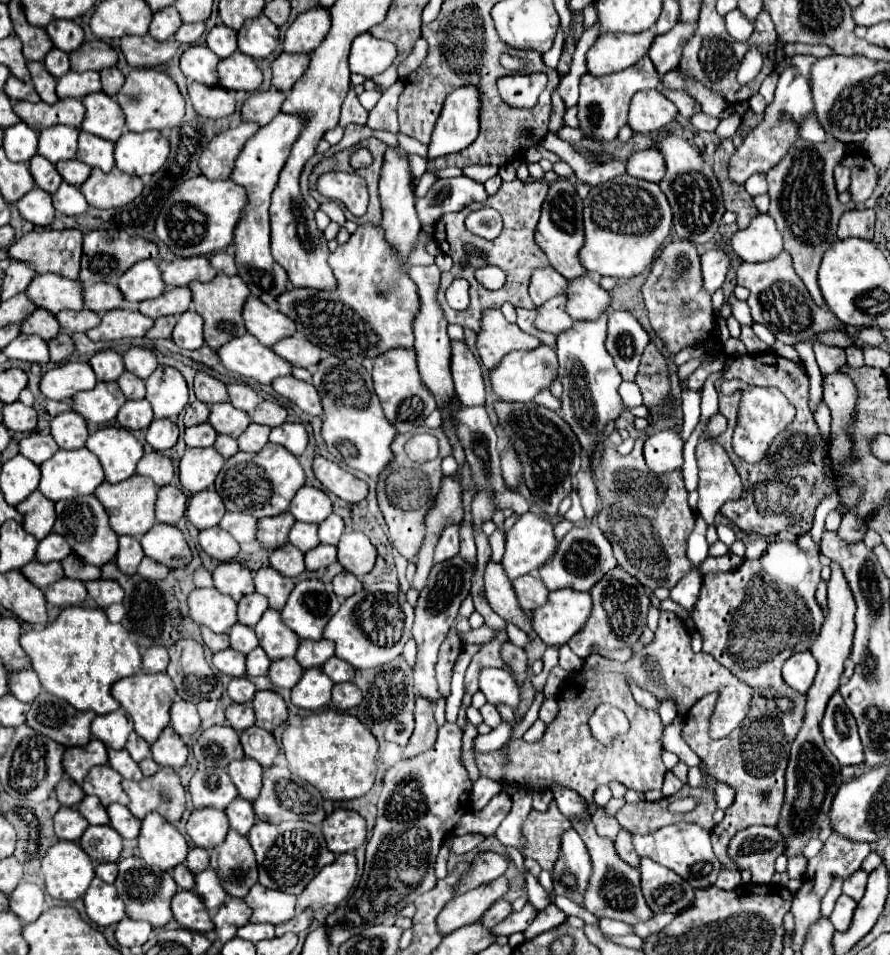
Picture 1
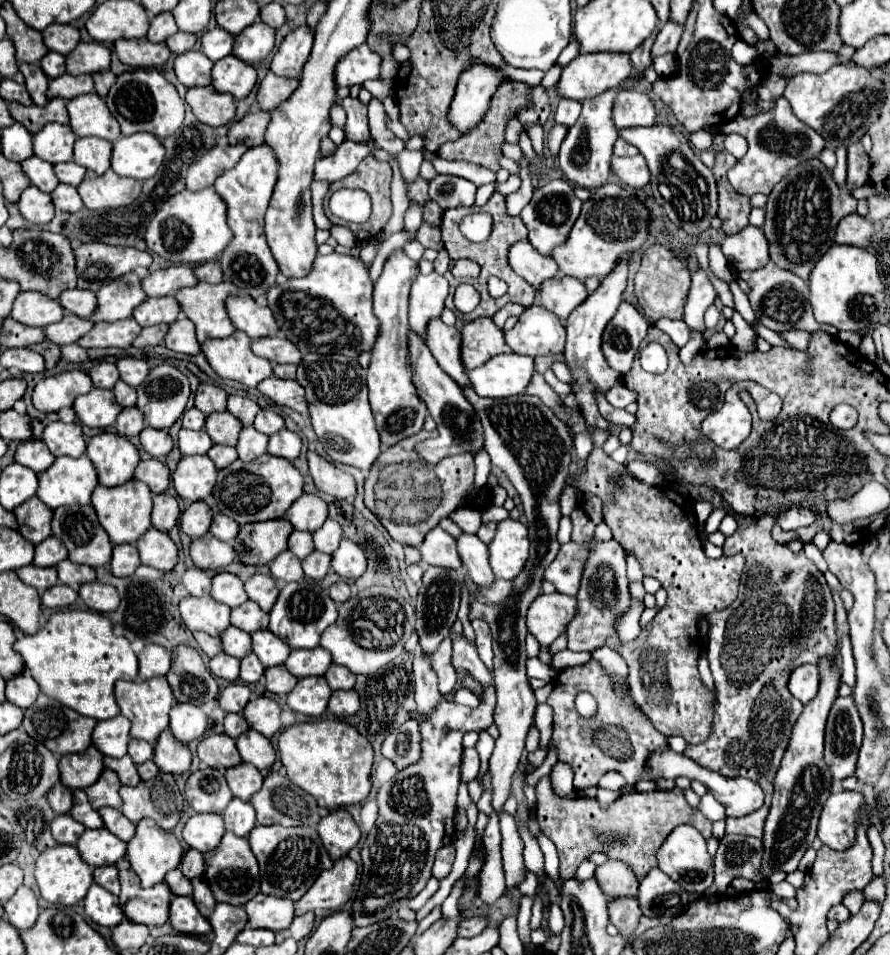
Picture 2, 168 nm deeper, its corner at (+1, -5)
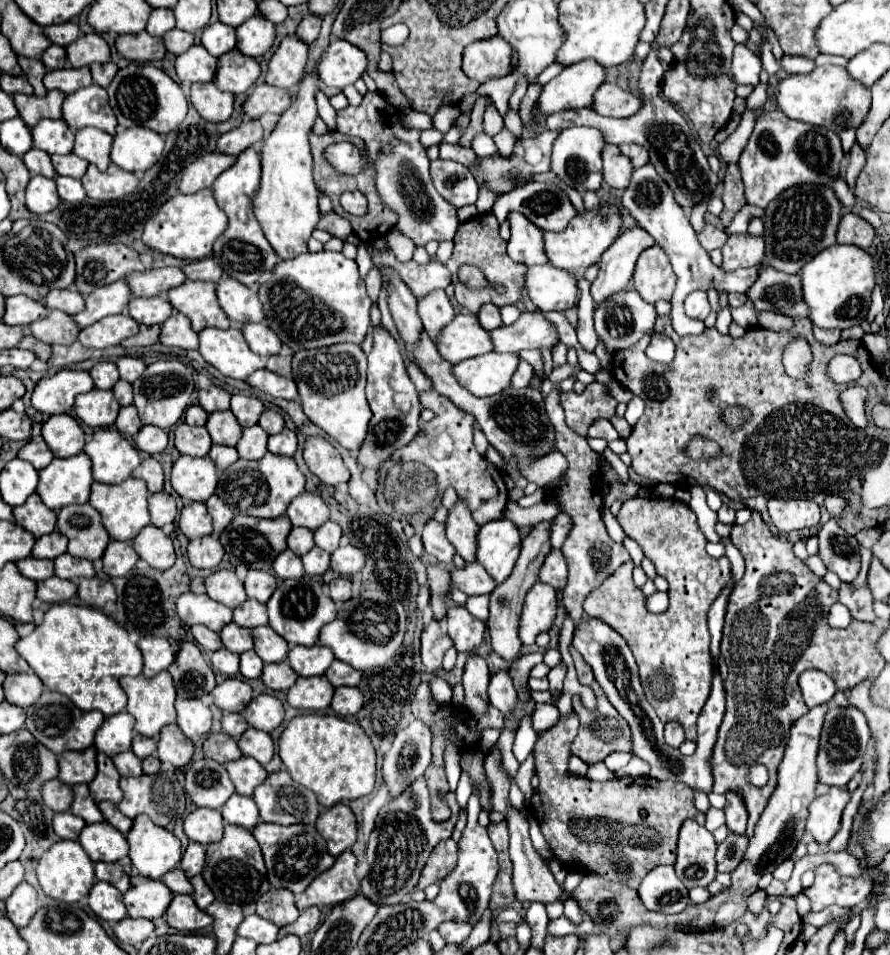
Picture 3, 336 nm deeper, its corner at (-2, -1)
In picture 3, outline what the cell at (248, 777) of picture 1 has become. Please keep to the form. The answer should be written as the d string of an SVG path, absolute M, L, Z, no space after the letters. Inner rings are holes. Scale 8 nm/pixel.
M241 756L239 760L227 762L225 768L235 784L237 794L243 794L243 796L251 796L253 790L267 778L265 768L255 758L249 758L249 756Z

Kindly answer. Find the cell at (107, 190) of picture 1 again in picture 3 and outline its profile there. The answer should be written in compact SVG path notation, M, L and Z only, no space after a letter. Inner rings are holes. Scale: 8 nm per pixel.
M89 164L81 182L83 182L87 196L97 198L97 200L123 198L123 196L131 194L139 184L135 174L121 170L117 164L111 164L105 172L99 172L97 166Z

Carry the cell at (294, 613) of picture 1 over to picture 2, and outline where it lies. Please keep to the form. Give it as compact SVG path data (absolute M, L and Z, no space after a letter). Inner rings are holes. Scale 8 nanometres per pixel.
M300 580L300 582L292 582L286 584L280 590L280 596L274 604L274 608L270 610L270 630L286 640L292 648L316 648L320 642L320 634L334 624L338 618L338 608L334 604L334 600L328 596L326 590L320 588L318 582L314 580Z

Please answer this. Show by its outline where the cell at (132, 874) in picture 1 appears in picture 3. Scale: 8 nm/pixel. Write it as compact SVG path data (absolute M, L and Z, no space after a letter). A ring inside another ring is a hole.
M131 874L131 886L123 896L123 904L131 918L155 920L167 912L173 894L161 880Z

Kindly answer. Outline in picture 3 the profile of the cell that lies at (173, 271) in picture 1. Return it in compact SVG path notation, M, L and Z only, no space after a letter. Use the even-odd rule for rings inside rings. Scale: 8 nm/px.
M151 268L145 272L133 272L127 276L127 284L133 296L159 296L185 282L185 274L179 268Z

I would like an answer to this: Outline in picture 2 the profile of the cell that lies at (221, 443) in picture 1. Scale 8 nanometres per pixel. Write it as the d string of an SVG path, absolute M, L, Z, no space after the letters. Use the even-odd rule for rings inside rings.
M214 444L208 452L210 460L216 464L216 468L226 468L230 466L230 462L234 462L238 458L236 454L236 448L230 448L230 446L222 446L222 444Z

